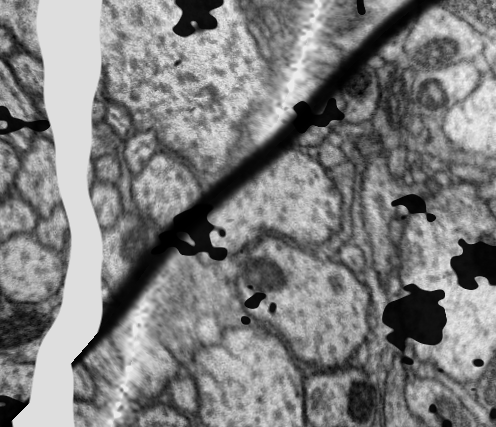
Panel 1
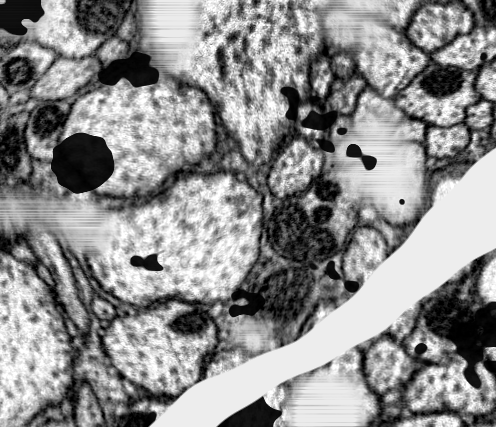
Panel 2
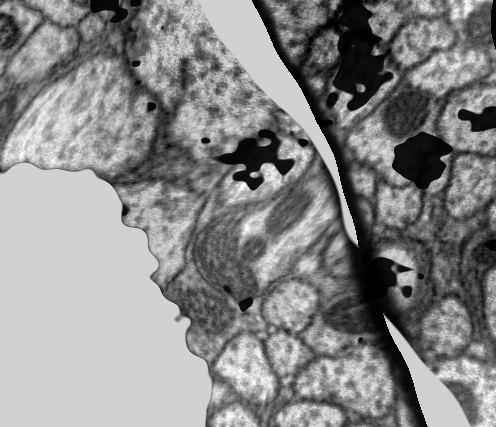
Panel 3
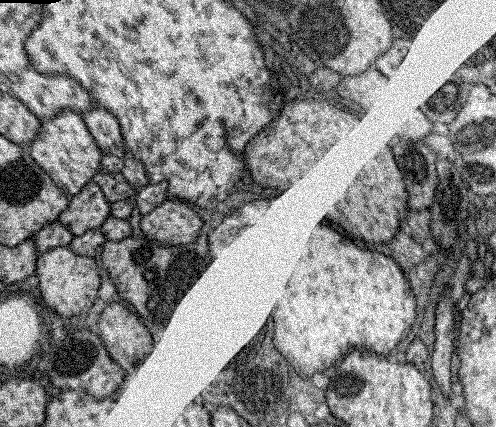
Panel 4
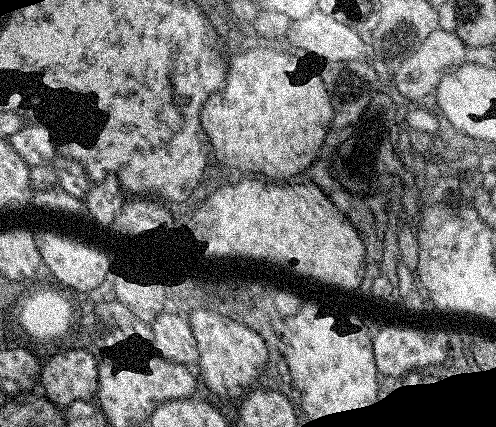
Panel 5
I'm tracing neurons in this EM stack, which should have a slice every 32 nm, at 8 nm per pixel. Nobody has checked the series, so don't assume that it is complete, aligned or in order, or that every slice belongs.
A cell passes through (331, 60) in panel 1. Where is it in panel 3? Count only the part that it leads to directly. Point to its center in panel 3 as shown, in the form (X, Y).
(91, 27)

